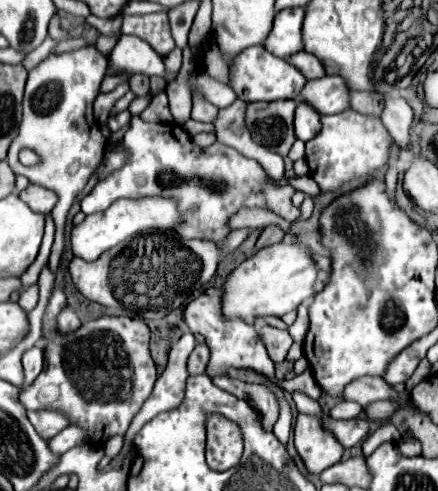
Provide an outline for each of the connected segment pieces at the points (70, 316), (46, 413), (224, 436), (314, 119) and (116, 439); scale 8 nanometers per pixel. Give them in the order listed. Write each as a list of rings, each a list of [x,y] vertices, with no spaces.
[[[66,305],[66,307],[62,309],[62,313],[58,315],[57,321],[58,325],[60,325],[60,329],[62,329],[62,333],[66,333],[66,331],[72,331],[72,329],[80,327],[80,319],[78,319],[76,311],[74,311],[70,305]]]
[[[50,409],[28,411],[28,419],[36,427],[36,431],[40,435],[44,435],[44,439],[52,439],[54,435],[58,435],[62,429],[66,429],[70,425],[70,419],[66,413],[50,411]]]
[[[218,413],[206,417],[206,461],[212,469],[224,471],[240,463],[244,451],[242,433],[239,426]]]
[[[300,101],[296,107],[296,117],[294,117],[294,129],[296,129],[296,137],[302,141],[312,139],[316,133],[320,133],[322,123],[320,123],[320,113],[310,107],[308,103]]]
[[[122,435],[110,437],[110,439],[106,441],[106,445],[104,445],[104,453],[110,455],[110,457],[116,457],[116,455],[120,453],[120,449],[122,449],[122,443],[124,443],[124,437],[122,437]]]

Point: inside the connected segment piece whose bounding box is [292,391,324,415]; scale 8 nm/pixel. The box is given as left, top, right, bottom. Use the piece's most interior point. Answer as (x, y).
(305, 404)

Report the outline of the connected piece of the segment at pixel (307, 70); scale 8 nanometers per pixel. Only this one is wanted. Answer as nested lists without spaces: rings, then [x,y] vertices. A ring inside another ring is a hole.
[[[300,51],[300,53],[292,55],[288,61],[290,61],[294,67],[298,67],[306,79],[326,77],[324,65],[322,65],[314,55],[310,55],[310,53],[306,53],[306,51]]]

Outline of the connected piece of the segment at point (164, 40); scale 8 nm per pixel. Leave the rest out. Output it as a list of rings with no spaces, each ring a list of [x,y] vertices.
[[[144,15],[124,17],[122,33],[136,35],[136,37],[148,41],[148,45],[160,57],[166,57],[176,47],[174,37],[170,33],[170,21],[168,21],[168,17],[144,17]]]

